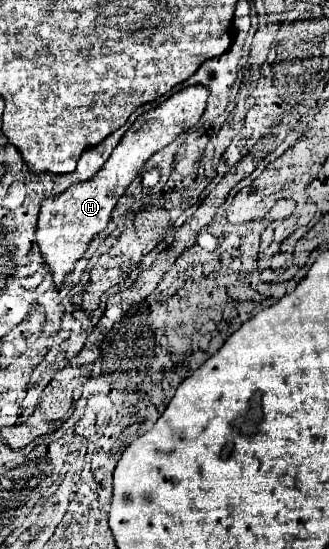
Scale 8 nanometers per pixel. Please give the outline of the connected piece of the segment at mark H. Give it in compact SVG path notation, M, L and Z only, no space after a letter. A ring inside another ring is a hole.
M191 85L169 99L153 107L151 111L143 113L123 135L99 175L87 183L75 183L65 193L45 199L39 211L39 225L37 225L37 245L41 249L43 261L47 263L49 271L53 273L55 289L61 289L65 277L75 269L75 263L83 257L89 243L107 229L111 219L111 211L117 205L119 197L125 193L129 183L139 175L145 161L175 141L183 131L191 129L199 123L205 107L207 107L209 89L203 85Z

